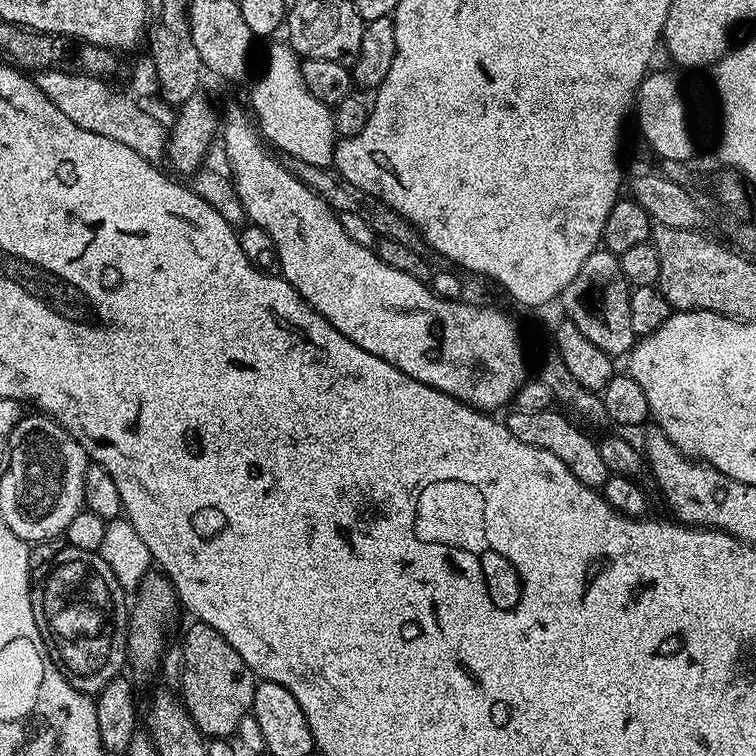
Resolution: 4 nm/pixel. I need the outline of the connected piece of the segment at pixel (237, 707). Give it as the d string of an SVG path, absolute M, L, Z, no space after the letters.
M199 622L184 632L184 642L178 657L180 670L179 691L184 691L182 703L187 708L190 718L195 722L196 729L204 738L228 738L235 733L239 722L249 715L254 702L254 690L258 678L242 662L242 654L218 634L210 626Z

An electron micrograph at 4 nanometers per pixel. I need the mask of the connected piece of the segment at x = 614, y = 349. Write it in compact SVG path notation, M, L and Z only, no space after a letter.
M598 250L594 254L590 254L590 258L586 258L586 262L582 262L582 270L578 270L574 282L570 282L570 286L566 286L562 297L563 315L572 320L574 326L578 326L578 330L582 330L582 334L586 334L586 338L590 338L590 342L594 342L594 346L598 346L598 350L602 350L607 356L613 358L619 358L619 356L624 358L632 351L632 347L636 345L638 339L634 334L634 326L630 326L631 297L630 285L622 274L619 255L607 250Z

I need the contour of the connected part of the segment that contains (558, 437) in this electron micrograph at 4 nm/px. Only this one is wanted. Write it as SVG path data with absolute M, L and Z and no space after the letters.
M547 408L530 414L522 414L515 410L509 411L506 423L510 434L514 434L514 438L518 438L518 442L550 450L555 456L562 458L562 462L566 464L570 474L574 474L574 478L578 478L578 482L599 489L608 481L610 475L606 462L602 462L599 443L595 439L592 441L587 436L589 433L579 423L569 419L563 411L560 411L561 413L556 411L560 410Z

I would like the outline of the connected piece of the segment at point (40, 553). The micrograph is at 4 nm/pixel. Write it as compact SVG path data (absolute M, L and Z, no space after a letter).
M40 542L31 549L30 607L40 636L51 649L52 660L70 686L79 692L101 692L118 675L125 671L128 659L128 610L125 589L120 587L114 570L106 566L99 552L78 550L66 542Z

